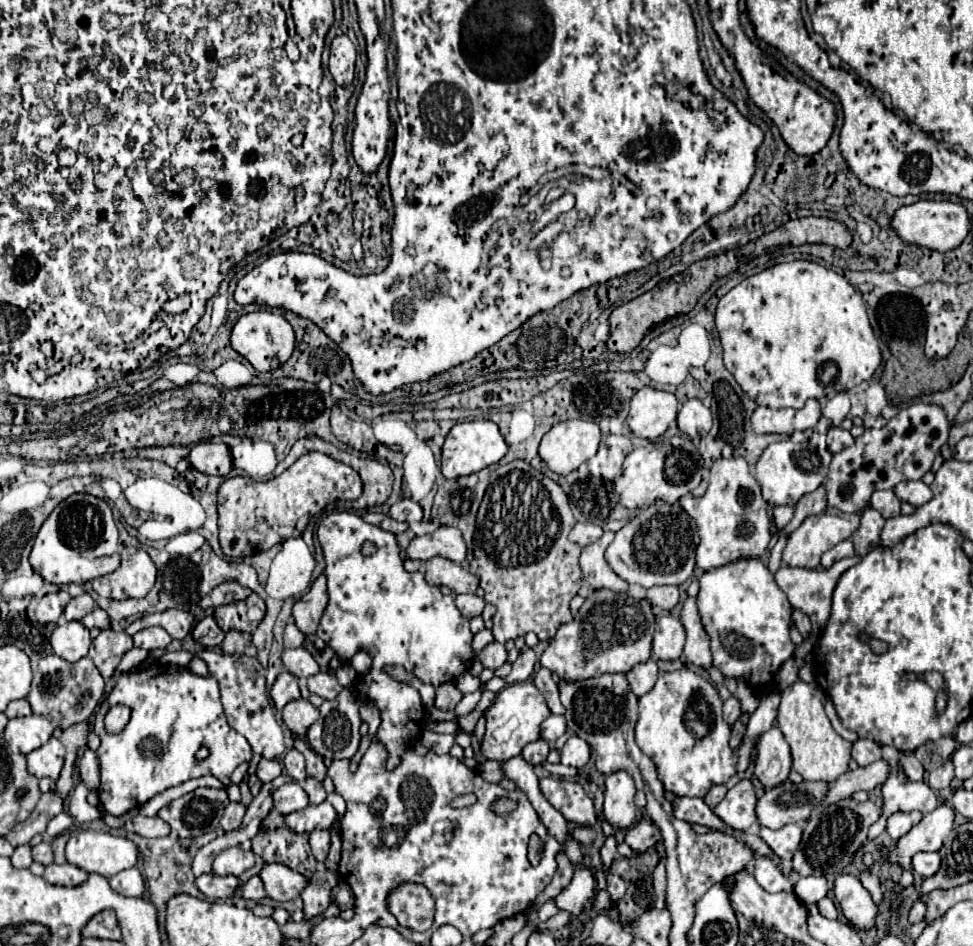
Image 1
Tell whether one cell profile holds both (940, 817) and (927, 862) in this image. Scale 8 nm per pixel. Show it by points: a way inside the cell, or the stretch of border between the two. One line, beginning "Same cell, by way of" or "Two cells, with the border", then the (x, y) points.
Two cells, with the border (911, 870), (911, 860), (917, 852), (938, 852)

